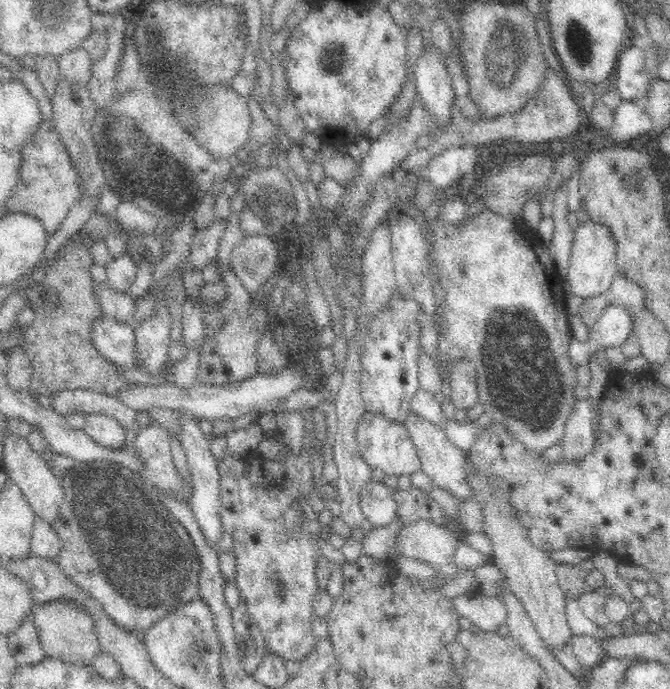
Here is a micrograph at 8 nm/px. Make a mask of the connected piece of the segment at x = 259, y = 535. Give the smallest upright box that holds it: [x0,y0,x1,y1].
[217,446,319,661]

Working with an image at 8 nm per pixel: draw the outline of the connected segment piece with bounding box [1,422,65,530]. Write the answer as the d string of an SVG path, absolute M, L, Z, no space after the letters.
M9 422L11 431L8 438L6 438L6 444L4 444L1 469L24 492L24 497L28 500L35 518L46 521L55 530L55 522L59 519L62 504L65 502L62 478L52 469L48 462L32 451L32 447L30 447L26 439L20 440L18 438L17 434L13 432L14 427Z

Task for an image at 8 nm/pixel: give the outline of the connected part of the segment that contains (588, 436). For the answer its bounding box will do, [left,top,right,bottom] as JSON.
[561,400,595,465]

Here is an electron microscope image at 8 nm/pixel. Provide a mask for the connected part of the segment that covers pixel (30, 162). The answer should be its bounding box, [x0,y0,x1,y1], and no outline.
[4,118,81,237]

